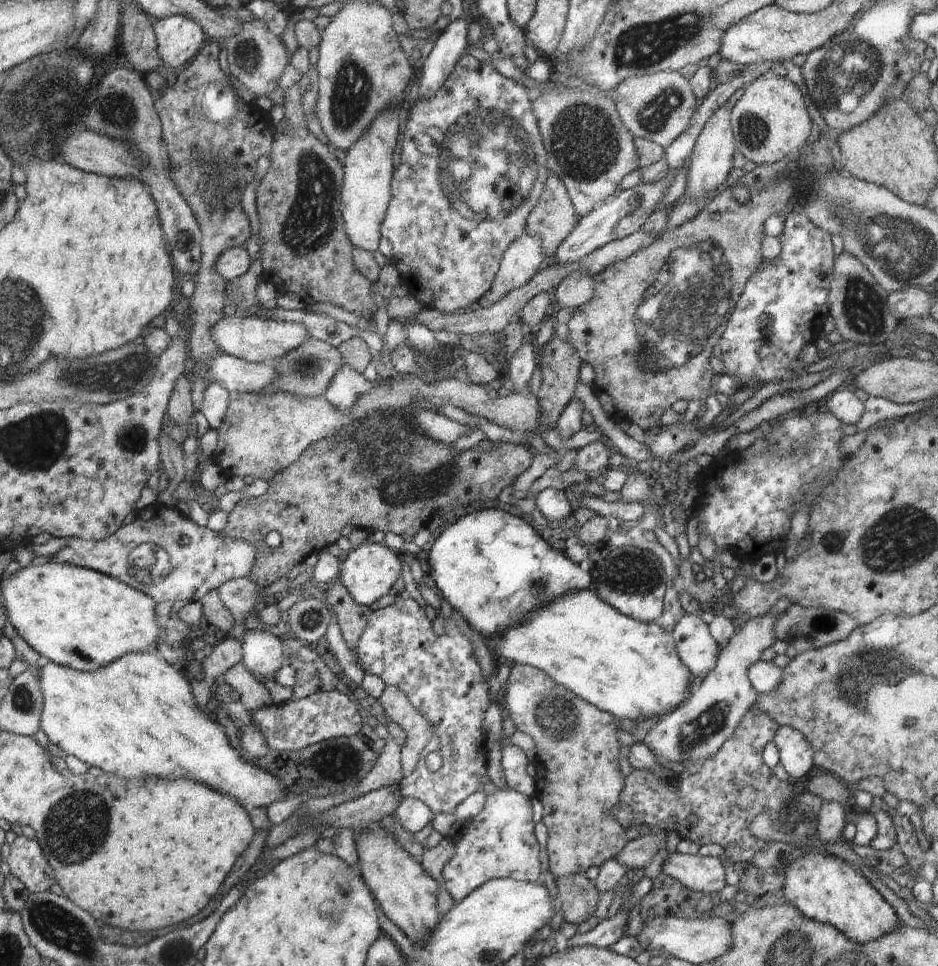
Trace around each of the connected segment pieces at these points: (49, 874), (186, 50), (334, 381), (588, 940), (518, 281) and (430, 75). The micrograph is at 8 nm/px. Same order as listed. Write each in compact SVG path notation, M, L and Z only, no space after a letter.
M23 835L16 837L11 844L8 863L10 874L18 877L30 893L50 891L50 886L57 883L54 871L36 839Z
M184 15L153 21L161 70L171 79L187 65L204 43L202 27Z
M344 364L330 379L324 396L335 409L346 414L351 411L356 399L364 393L369 393L378 381L379 379L369 382L363 374Z
M629 909L620 910L614 917L605 919L602 923L584 934L576 934L567 940L568 947L591 946L608 949L623 936L623 928L628 920Z
M524 234L503 252L492 288L479 300L481 307L491 307L509 292L527 285L533 276L549 263L542 252L538 235Z
M463 17L449 21L448 25L443 26L443 33L438 36L422 66L419 97L433 96L453 73L468 45L468 31L469 23Z

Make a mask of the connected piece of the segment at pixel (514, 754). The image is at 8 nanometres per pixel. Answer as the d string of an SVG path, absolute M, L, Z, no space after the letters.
M507 741L503 743L500 754L507 786L524 796L535 799L538 784L526 773L526 766L531 760L523 753L523 750L508 744Z

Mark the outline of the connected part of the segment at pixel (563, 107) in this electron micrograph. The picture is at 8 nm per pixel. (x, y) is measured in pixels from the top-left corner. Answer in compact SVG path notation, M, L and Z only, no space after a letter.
M549 91L532 98L543 140L547 165L564 184L580 217L610 200L626 174L639 168L633 134L617 115L614 101L589 91L557 93Z

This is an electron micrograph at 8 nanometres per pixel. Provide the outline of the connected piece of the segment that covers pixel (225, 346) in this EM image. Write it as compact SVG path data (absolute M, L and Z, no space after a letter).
M227 312L213 327L211 333L216 344L227 355L248 360L251 363L260 361L275 362L282 355L302 346L311 338L310 331L300 323L290 321L273 321L254 316L254 314L234 314Z

